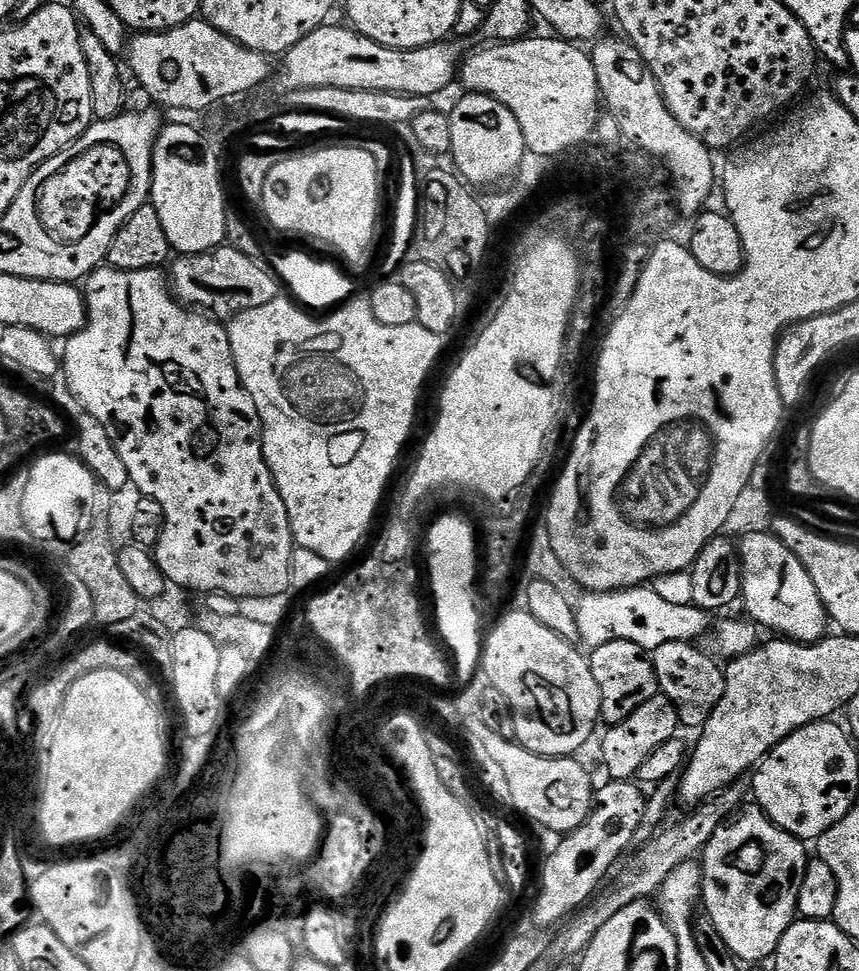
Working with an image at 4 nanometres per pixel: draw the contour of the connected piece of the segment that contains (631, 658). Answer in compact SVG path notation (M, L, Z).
M606 642L606 646L591 649L590 663L594 682L598 682L600 714L605 725L611 726L630 718L630 714L634 714L642 702L658 694L652 657L634 642Z

